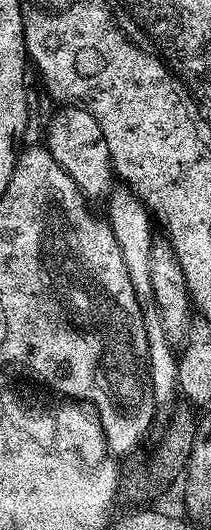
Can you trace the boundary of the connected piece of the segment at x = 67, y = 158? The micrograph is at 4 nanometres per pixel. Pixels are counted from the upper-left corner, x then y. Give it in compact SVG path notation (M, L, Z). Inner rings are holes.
M61 106L57 113L49 120L49 133L44 143L49 153L71 174L75 186L79 186L86 197L104 197L110 191L115 180L113 163L109 160L107 138L103 138L103 130L99 130L99 122L86 108L80 106Z

